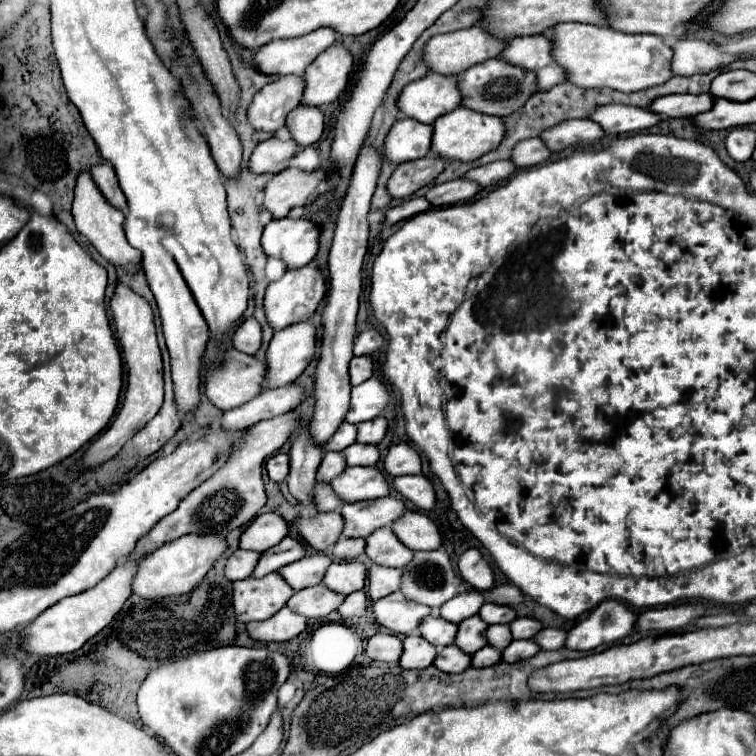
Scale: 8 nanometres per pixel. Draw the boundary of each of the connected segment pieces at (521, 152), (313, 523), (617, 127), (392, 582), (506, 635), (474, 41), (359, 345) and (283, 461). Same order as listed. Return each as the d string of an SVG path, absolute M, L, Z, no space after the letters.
M535 137L535 139L525 139L523 143L517 143L515 151L511 153L511 161L517 167L527 169L527 167L535 167L535 165L543 163L549 155L551 155L551 151L543 145L543 141L539 137Z
M339 511L317 513L315 517L297 517L295 527L315 551L327 551L343 531L343 517Z
M619 103L595 107L595 111L589 115L589 119L597 121L603 127L603 131L611 133L611 135L637 133L637 131L649 129L659 123L659 115L649 109L627 107L627 105L619 105Z
M371 565L369 569L369 587L367 593L373 601L391 595L401 587L401 571L383 567L383 565Z
M487 627L487 643L499 651L503 651L513 641L509 627Z
M473 25L469 29L459 29L447 35L435 35L427 41L427 45L423 47L423 61L429 67L431 73L439 73L439 75L459 75L461 71L483 63L487 59L499 57L501 51L505 49L505 43L499 39L493 39L483 25Z
M375 329L361 331L361 333L355 337L353 355L371 355L371 353L377 351L381 345L383 345L383 337L379 335L379 331L375 331Z
M277 453L273 455L269 461L267 461L267 473L269 473L269 479L273 481L283 481L287 475L289 475L289 457L285 453Z

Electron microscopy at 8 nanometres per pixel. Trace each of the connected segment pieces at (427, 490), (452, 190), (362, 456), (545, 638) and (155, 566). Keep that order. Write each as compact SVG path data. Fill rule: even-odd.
M423 475L395 477L393 487L421 511L429 511L435 505L435 489Z
M455 179L455 181L447 181L441 185L433 185L425 197L429 203L433 203L433 207L445 207L445 205L455 205L455 203L463 203L473 199L479 193L479 185L467 179Z
M353 443L343 449L347 465L375 465L379 461L379 449L375 445Z
M543 629L539 631L539 635L535 635L535 643L541 649L561 649L565 645L565 637L567 633L563 629Z
M183 535L179 539L167 541L163 547L145 557L135 571L135 579L131 581L131 591L143 599L163 599L177 597L193 591L213 563L223 555L225 541L217 535Z

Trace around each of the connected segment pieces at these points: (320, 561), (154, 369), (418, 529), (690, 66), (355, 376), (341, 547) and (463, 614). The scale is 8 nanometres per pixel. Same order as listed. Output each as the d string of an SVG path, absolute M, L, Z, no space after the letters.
M315 553L311 557L303 557L287 567L281 567L277 573L295 589L305 589L323 581L327 567L331 565L331 557L325 553Z
M117 285L115 295L111 299L111 311L113 311L113 321L115 321L115 333L117 333L117 341L127 365L127 391L125 391L125 401L121 411L117 413L117 417L113 419L111 427L99 435L93 445L89 445L89 449L85 451L83 459L81 459L81 467L83 469L91 469L91 467L99 467L101 463L113 459L121 447L139 431L143 429L161 409L163 403L163 361L161 361L161 351L157 345L157 337L155 337L155 323L153 323L153 311L149 307L149 303L133 293L129 287L125 285Z
M405 511L391 525L397 539L411 551L433 551L441 547L441 535L437 525L423 513Z
M679 39L673 45L671 71L673 75L695 75L711 73L715 69L727 67L731 61L739 59L737 55L727 55L717 51L715 45L701 39Z
M353 357L349 363L349 377L351 385L359 385L373 375L373 361L371 357Z
M341 537L333 547L333 555L343 561L353 561L353 559L361 557L363 553L365 553L365 539Z
M465 591L465 593L459 593L457 597L449 599L447 603L441 605L441 615L443 619L451 621L451 623L461 623L463 619L479 613L483 605L483 595L479 591Z

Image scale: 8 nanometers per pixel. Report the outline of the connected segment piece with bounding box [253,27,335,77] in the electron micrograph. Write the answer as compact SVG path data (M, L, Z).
M323 27L295 39L279 39L263 45L255 53L255 69L263 75L297 75L303 77L307 65L335 43L335 31Z

